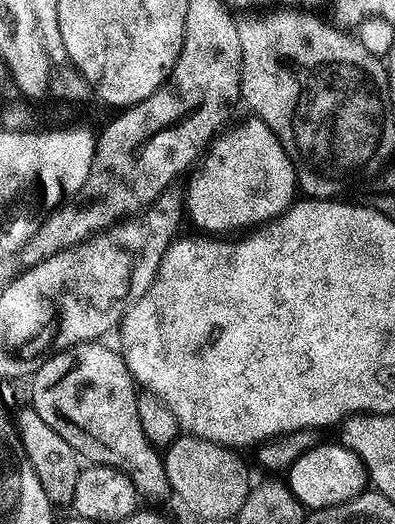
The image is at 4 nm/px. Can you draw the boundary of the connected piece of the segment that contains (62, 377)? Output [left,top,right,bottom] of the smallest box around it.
[31,341,170,498]

